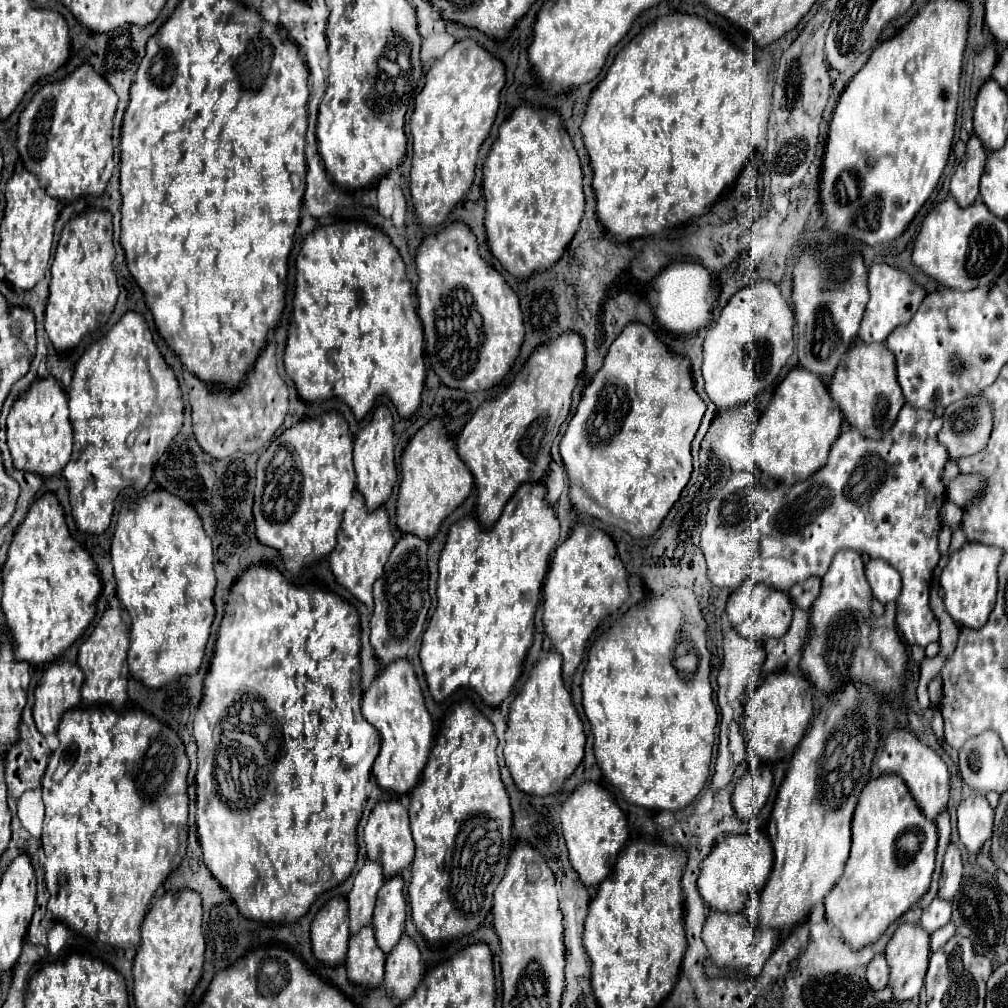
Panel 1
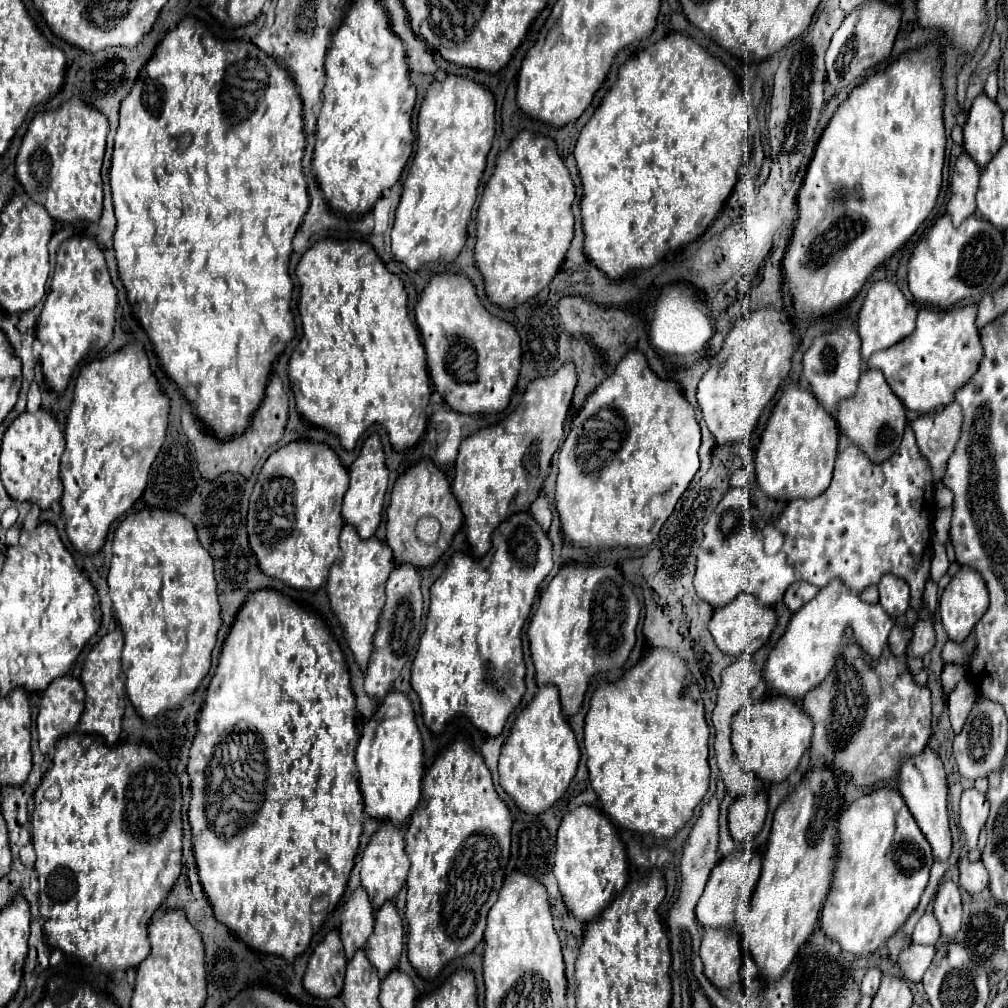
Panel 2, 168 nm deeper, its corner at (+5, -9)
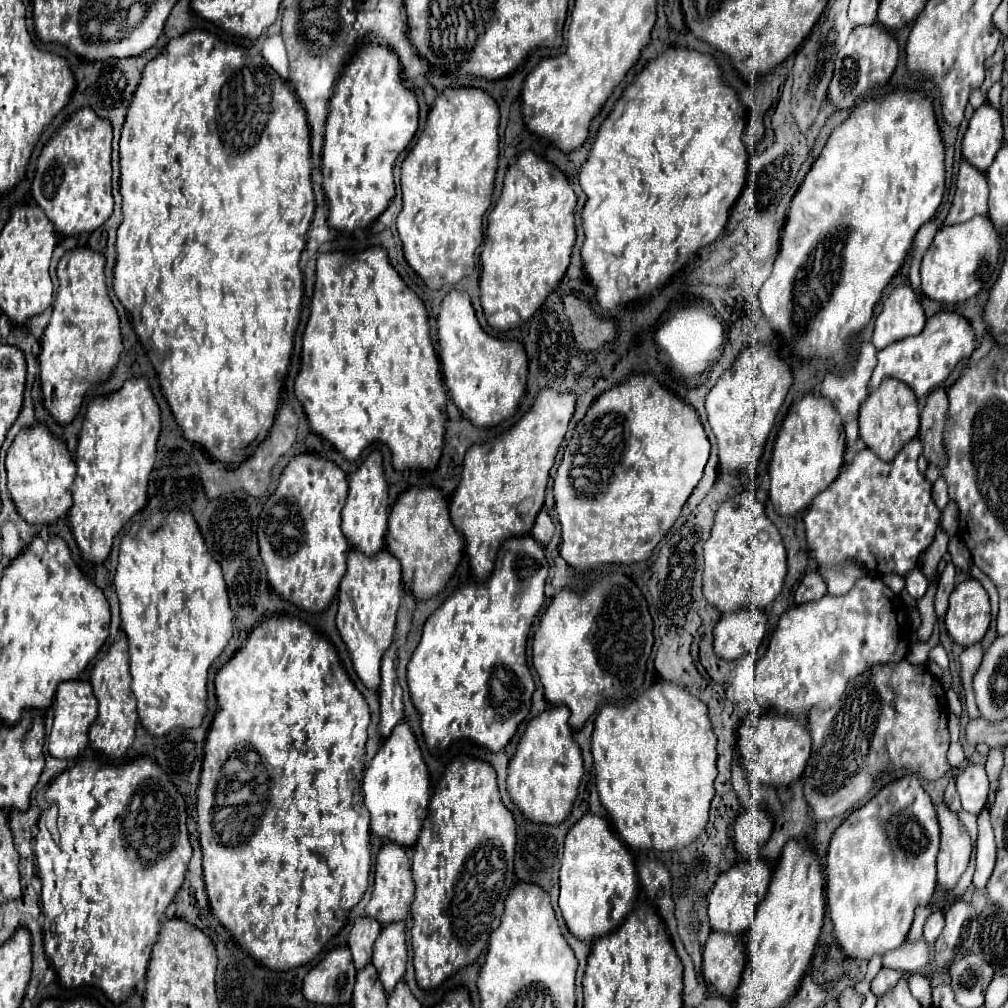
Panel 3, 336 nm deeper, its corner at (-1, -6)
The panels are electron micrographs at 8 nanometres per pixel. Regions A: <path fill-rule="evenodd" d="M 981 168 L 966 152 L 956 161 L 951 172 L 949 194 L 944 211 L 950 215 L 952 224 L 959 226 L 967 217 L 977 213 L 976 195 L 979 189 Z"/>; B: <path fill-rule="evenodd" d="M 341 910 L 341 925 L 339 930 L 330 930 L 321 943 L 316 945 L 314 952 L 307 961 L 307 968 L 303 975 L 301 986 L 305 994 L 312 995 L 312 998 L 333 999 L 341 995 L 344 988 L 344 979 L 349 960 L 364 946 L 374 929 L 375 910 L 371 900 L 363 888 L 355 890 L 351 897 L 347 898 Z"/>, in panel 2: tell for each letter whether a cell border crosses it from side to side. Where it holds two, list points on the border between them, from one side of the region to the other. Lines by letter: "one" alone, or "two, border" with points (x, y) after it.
A: one
B: two, border (339, 930), (339, 939), (343, 946), (344, 955), (348, 960)

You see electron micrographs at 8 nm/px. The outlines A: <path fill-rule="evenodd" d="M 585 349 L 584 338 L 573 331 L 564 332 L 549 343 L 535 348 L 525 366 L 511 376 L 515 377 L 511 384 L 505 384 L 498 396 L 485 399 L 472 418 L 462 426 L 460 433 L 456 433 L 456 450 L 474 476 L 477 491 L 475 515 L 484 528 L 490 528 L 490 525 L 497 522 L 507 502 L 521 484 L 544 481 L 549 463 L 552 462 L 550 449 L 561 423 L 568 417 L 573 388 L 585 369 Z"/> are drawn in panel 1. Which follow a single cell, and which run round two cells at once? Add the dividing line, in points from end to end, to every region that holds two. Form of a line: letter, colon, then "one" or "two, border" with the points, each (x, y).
A: one

